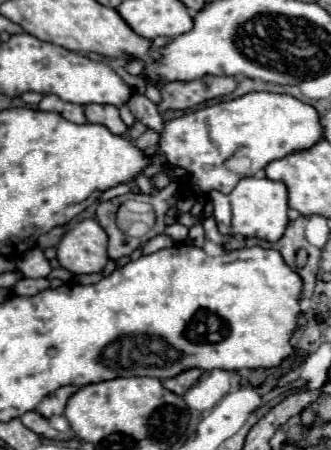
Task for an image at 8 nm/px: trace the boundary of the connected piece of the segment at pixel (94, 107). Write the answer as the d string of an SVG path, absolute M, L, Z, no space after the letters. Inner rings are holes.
M88 104L88 106L84 106L84 110L86 110L88 122L104 124L114 134L124 134L126 132L126 124L122 122L116 106L110 106L110 104Z

